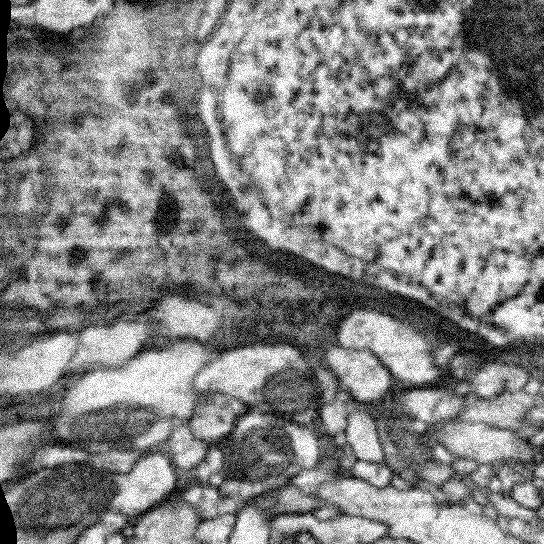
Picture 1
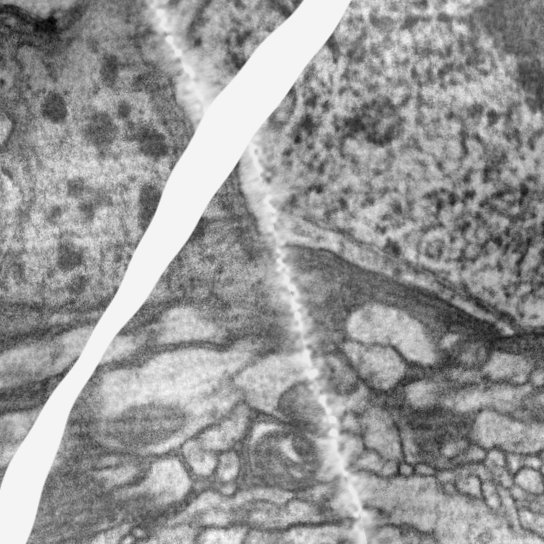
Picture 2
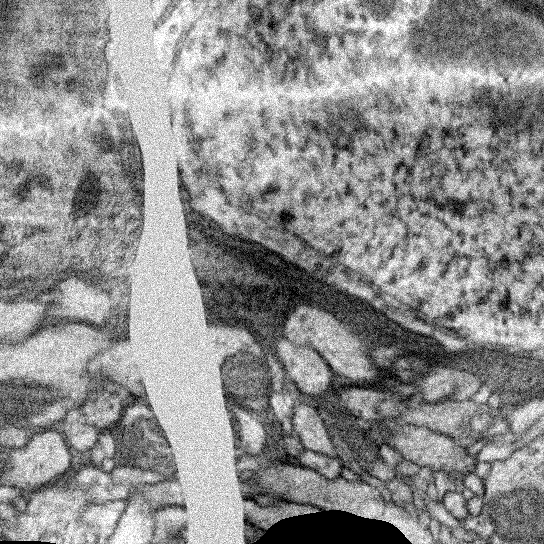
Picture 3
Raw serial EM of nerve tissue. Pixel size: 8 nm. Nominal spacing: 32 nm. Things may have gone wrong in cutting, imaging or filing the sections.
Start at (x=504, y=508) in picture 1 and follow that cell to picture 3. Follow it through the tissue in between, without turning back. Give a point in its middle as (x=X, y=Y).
(x=438, y=511)

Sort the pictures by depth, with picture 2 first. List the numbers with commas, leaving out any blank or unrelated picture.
2, 3, 1

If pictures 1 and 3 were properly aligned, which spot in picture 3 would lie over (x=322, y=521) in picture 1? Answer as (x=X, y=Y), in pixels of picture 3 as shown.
(x=264, y=507)

